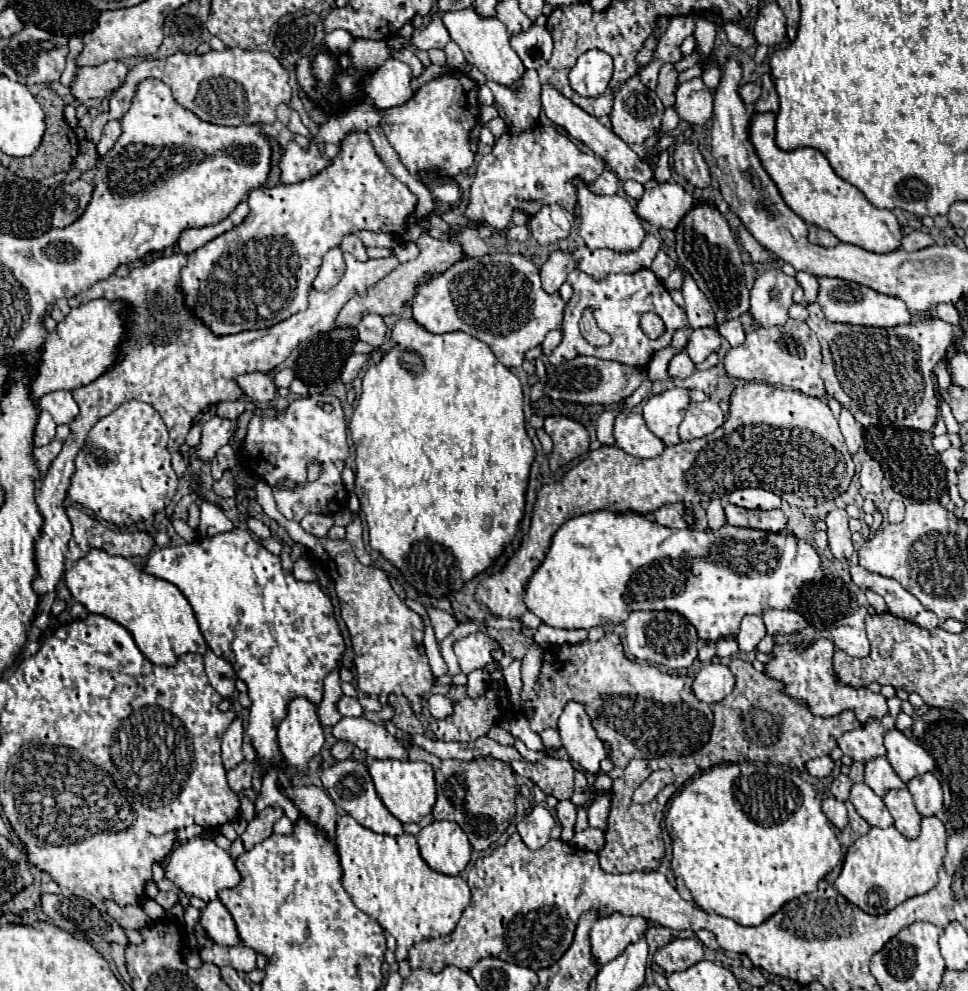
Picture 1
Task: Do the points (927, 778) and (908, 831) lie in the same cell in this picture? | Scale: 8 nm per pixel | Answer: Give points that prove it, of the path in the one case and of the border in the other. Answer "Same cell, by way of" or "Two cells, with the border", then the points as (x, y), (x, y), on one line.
Two cells, with the border (906, 788), (909, 790), (910, 796), (913, 796), (915, 807), (922, 816)

